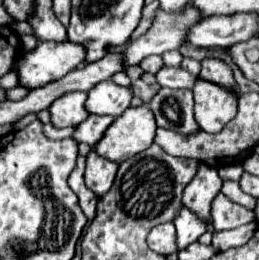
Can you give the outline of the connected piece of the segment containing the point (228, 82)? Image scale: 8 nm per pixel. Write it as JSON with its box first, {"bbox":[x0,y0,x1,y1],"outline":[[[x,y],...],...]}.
{"bbox":[198,58,238,94],"outline":[[[214,58],[202,60],[202,72],[198,78],[206,82],[218,82],[218,86],[224,86],[226,90],[232,90],[234,94],[238,94],[238,86],[234,82],[232,68],[226,66],[222,60],[214,60]]]}

